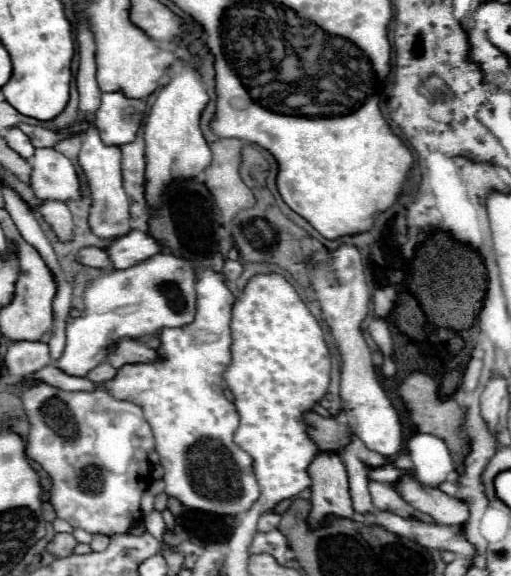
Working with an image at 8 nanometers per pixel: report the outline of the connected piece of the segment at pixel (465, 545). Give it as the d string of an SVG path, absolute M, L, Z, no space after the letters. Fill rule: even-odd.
M376 512L376 518L380 520L382 528L386 528L392 534L406 536L410 540L420 542L426 548L444 548L450 552L456 552L464 558L474 556L474 548L466 538L462 536L462 528L458 526L436 526L436 524L424 524L416 518L400 518L390 512Z

